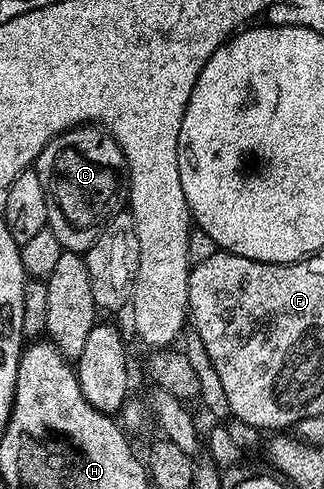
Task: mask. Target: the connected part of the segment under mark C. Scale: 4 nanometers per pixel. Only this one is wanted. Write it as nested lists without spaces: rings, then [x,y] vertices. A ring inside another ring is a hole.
[[[89,123],[80,128],[70,128],[67,132],[61,132],[52,142],[48,142],[48,146],[38,156],[36,171],[51,203],[48,227],[56,234],[63,249],[85,253],[98,241],[98,237],[106,231],[114,217],[127,207],[128,173],[124,150],[114,135],[97,124]]]

